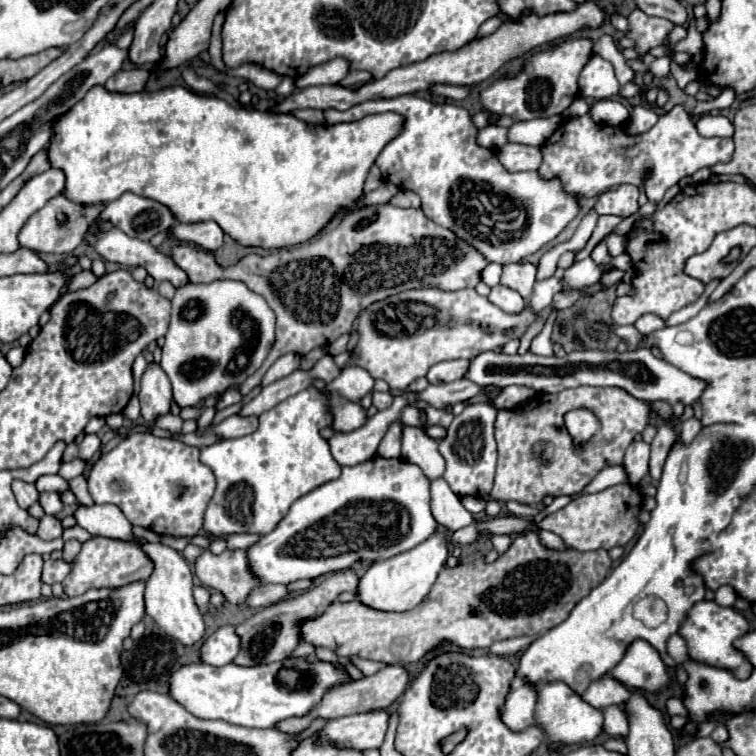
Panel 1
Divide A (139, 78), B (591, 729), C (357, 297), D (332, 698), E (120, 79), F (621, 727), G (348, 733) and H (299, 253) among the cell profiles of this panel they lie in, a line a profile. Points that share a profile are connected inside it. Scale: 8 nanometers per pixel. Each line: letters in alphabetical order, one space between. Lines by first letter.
A E
B
C H
D
F
G

